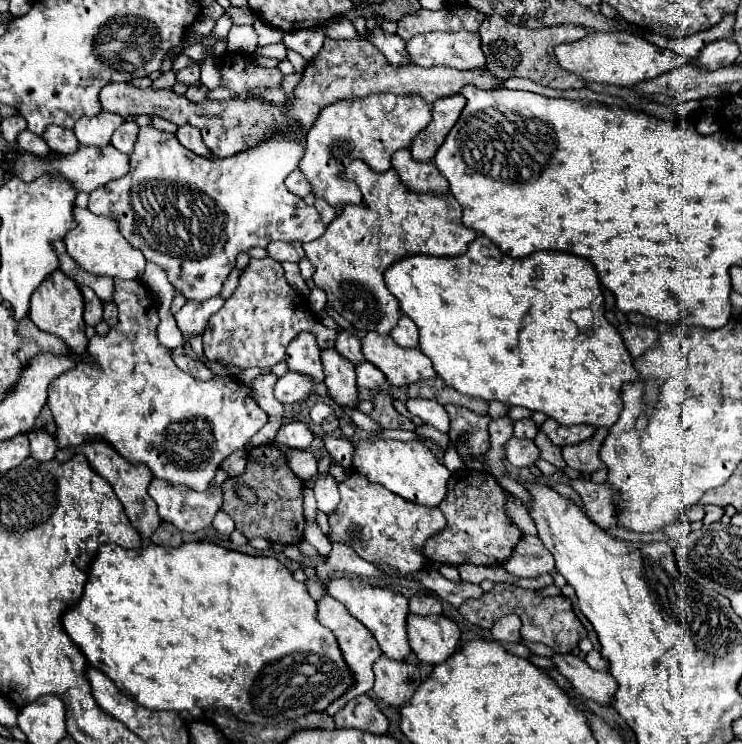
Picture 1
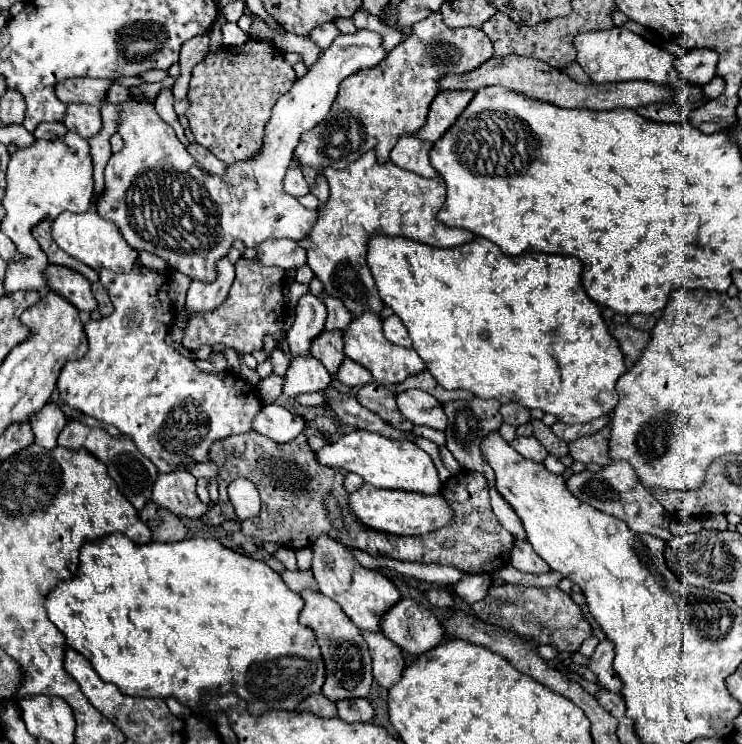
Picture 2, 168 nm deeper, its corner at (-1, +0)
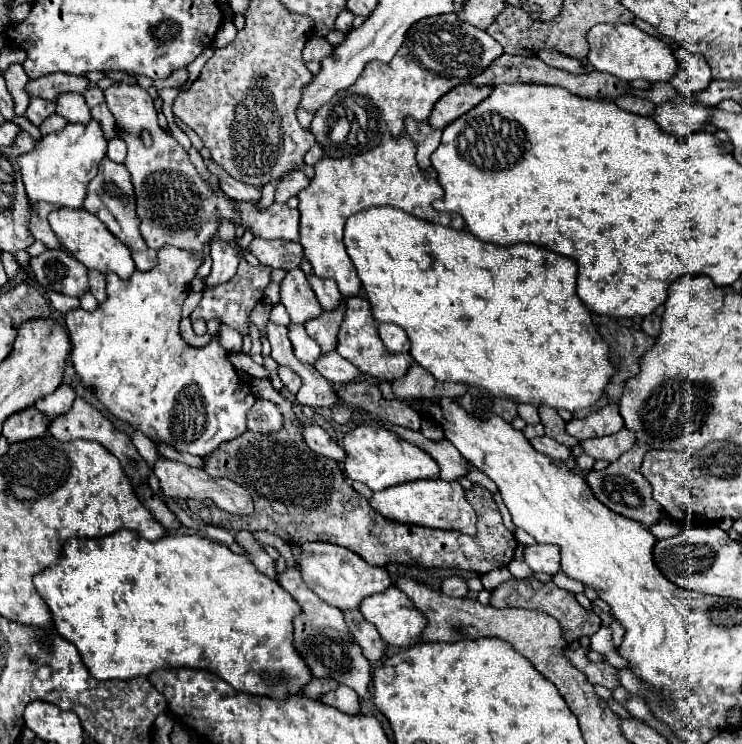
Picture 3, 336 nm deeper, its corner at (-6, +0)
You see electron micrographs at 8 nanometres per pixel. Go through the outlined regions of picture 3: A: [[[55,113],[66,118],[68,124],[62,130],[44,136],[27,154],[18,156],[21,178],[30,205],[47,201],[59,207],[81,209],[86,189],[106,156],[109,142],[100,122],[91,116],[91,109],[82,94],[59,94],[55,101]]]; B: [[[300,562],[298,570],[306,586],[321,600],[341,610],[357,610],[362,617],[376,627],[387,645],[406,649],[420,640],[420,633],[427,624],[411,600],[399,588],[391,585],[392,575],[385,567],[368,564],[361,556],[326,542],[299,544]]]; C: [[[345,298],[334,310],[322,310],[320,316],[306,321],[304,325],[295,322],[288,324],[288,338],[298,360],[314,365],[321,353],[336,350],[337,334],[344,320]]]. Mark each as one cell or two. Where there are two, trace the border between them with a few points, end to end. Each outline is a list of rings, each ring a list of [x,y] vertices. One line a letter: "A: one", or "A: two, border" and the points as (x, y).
A: two, border (92, 118), (86, 123), (68, 122)
B: two, border (390, 584), (381, 592), (366, 596), (360, 602), (359, 610)
C: two, border (304, 325), (305, 331), (318, 344), (321, 352)

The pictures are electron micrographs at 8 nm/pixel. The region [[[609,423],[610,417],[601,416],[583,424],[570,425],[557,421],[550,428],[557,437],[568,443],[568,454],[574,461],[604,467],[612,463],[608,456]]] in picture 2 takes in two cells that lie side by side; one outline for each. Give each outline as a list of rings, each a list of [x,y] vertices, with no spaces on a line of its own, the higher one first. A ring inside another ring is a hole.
[[[601,416],[594,420],[590,420],[583,424],[564,424],[564,422],[557,421],[551,426],[551,431],[561,438],[566,443],[573,442],[577,438],[583,438],[583,436],[589,436],[590,434],[595,434],[599,430],[603,429],[605,425],[610,423],[610,417]]]
[[[608,424],[595,434],[583,436],[568,443],[568,454],[574,461],[585,465],[595,463],[602,467],[608,466],[612,463],[611,457],[608,456],[609,439],[610,425]]]

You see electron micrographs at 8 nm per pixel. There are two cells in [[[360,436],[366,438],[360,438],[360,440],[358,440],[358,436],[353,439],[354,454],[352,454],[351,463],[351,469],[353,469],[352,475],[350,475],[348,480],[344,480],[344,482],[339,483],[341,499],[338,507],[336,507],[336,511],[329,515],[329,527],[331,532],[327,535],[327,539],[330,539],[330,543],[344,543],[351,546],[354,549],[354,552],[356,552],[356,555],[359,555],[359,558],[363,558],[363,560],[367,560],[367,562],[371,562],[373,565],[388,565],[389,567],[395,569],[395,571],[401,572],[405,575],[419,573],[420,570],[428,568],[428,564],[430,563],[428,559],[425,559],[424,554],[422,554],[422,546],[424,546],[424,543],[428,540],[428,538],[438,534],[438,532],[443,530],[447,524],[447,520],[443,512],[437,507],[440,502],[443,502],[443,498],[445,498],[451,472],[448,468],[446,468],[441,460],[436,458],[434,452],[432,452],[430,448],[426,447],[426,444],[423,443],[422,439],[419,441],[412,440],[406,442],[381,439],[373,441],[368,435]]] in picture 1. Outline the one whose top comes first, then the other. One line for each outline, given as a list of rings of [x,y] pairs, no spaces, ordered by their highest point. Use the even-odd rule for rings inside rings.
[[[368,435],[360,436],[366,438],[358,440],[358,436],[353,439],[354,454],[351,463],[353,471],[365,476],[369,482],[384,486],[406,501],[437,507],[443,502],[451,472],[436,458],[434,452],[426,447],[422,439],[406,442],[381,439],[373,441]]]
[[[352,471],[348,480],[339,483],[341,495],[336,511],[329,515],[330,543],[351,546],[359,558],[373,565],[388,565],[405,575],[428,568],[430,561],[422,554],[422,546],[431,536],[446,527],[447,520],[437,506],[423,506],[390,492],[384,486],[369,482]]]

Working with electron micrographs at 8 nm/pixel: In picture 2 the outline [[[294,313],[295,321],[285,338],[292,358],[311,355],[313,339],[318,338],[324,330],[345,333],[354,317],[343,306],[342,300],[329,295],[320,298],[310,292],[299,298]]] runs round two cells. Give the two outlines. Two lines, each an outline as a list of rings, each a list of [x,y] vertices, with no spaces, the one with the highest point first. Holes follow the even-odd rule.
[[[310,292],[299,298],[294,308],[295,321],[286,332],[292,358],[299,355],[311,355],[310,346],[313,339],[318,338],[325,330],[327,310],[320,297]]]
[[[322,295],[321,299],[327,310],[325,330],[340,330],[341,333],[345,333],[354,316],[343,306],[342,300],[329,295]]]

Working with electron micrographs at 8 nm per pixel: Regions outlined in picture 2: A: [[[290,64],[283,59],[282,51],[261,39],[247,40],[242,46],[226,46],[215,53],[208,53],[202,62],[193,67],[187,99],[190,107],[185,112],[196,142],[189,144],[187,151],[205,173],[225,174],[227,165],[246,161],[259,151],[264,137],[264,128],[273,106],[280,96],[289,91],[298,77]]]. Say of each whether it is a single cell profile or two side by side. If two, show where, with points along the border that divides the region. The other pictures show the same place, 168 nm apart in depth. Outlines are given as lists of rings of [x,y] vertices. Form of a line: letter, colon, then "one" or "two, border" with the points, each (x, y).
A: two, border (196, 142), (210, 150), (226, 165)

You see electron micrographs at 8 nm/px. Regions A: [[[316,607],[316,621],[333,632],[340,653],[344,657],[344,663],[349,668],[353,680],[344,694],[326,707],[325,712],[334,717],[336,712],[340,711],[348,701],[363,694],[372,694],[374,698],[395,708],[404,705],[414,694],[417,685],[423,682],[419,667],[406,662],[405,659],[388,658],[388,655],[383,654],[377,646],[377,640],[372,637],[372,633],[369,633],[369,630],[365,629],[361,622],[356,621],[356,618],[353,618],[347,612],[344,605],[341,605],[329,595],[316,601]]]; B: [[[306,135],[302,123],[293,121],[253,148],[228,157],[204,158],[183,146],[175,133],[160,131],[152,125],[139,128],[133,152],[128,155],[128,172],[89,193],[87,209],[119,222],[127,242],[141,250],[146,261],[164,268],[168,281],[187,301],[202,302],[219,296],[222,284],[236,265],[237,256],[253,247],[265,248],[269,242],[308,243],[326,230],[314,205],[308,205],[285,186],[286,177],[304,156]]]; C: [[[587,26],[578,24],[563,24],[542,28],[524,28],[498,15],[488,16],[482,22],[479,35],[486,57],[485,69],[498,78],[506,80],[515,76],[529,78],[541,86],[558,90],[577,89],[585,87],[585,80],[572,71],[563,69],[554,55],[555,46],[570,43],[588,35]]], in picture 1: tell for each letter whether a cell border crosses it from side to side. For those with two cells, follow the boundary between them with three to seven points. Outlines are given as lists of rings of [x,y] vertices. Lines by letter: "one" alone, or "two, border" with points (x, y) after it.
A: two, border (382, 654), (371, 666), (374, 676), (372, 693)
B: one
C: one

